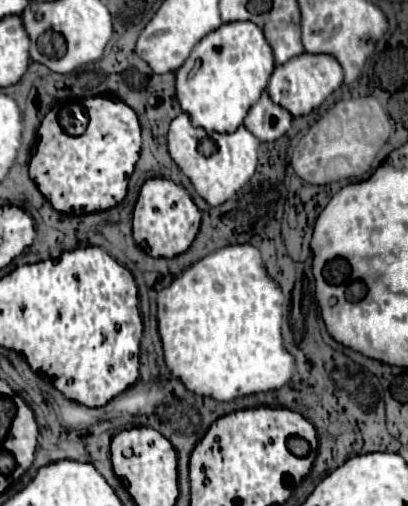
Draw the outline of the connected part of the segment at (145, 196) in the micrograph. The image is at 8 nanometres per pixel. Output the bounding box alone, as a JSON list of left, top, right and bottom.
[134,178,200,258]

